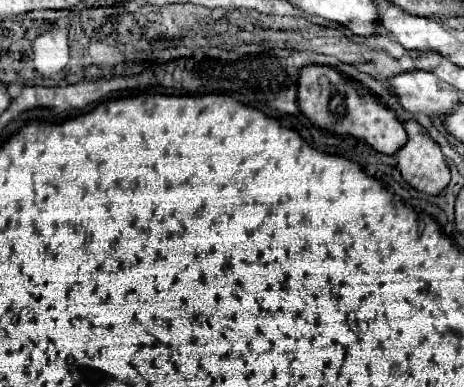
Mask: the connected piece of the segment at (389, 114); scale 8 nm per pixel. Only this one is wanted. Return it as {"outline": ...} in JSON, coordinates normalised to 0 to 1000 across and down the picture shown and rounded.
{"outline":[[[707,171],[651,176],[642,212],[642,274],[672,320],[703,336],[707,346],[776,357],[810,393],[845,403],[875,372],[875,336],[866,315],[853,305],[849,284],[823,274],[815,253],[802,253],[802,243],[793,243],[784,227],[776,227],[772,243],[767,217],[754,222],[754,207],[741,202],[733,186],[724,186],[720,176]]]}

